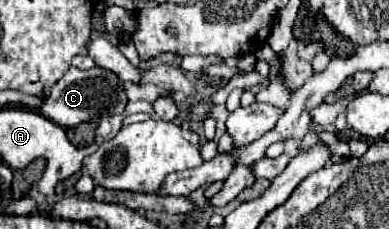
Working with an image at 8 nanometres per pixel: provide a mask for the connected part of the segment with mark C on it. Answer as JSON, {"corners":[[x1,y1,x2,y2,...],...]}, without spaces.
{"corners":[[72,66,54,84,50,96,42,102,40,114,44,118,50,118,52,122,58,122,58,126,76,128,82,122,90,122,90,120,110,118,110,116,122,114,126,102,128,102,128,98,126,98,124,84,120,82,120,78,114,72,102,70,100,66,94,66,90,70,78,70,78,68]]}

